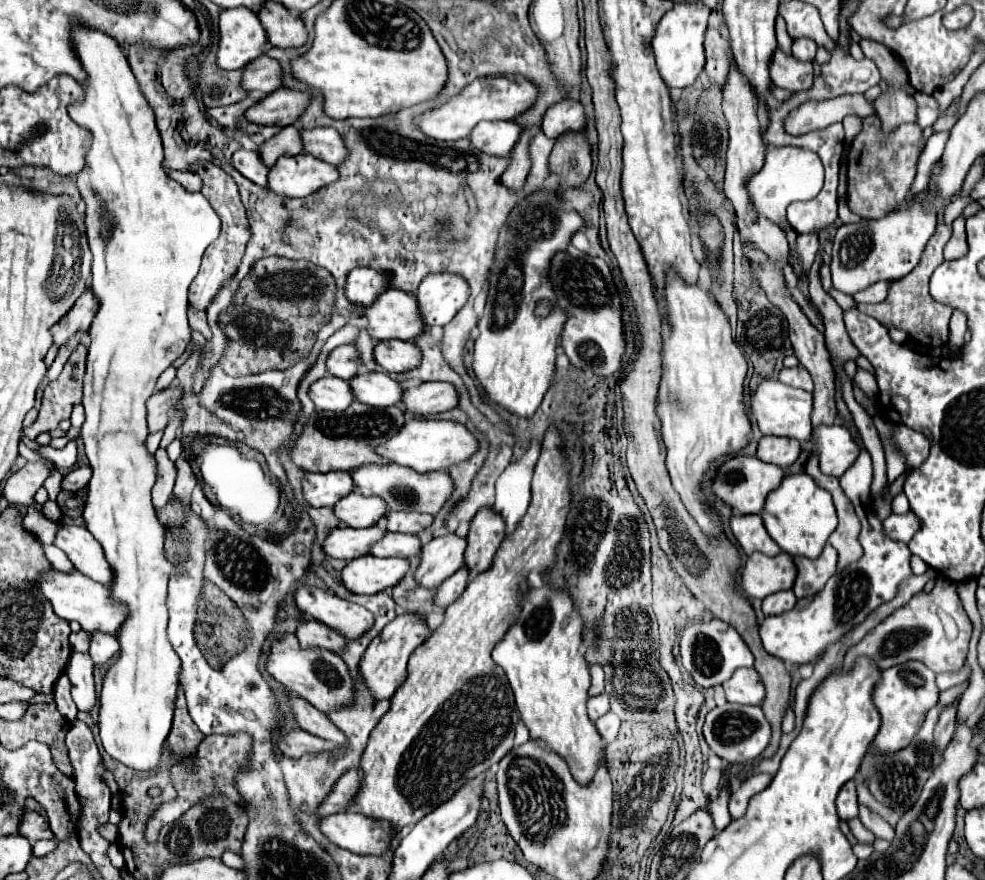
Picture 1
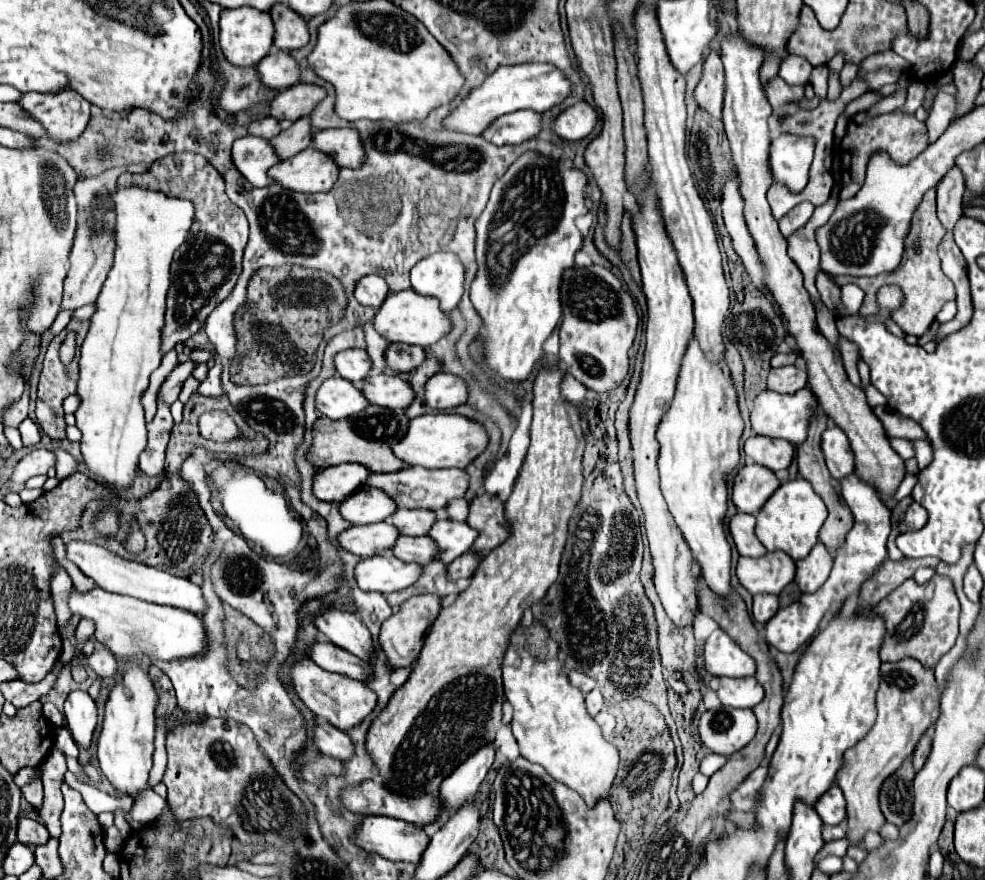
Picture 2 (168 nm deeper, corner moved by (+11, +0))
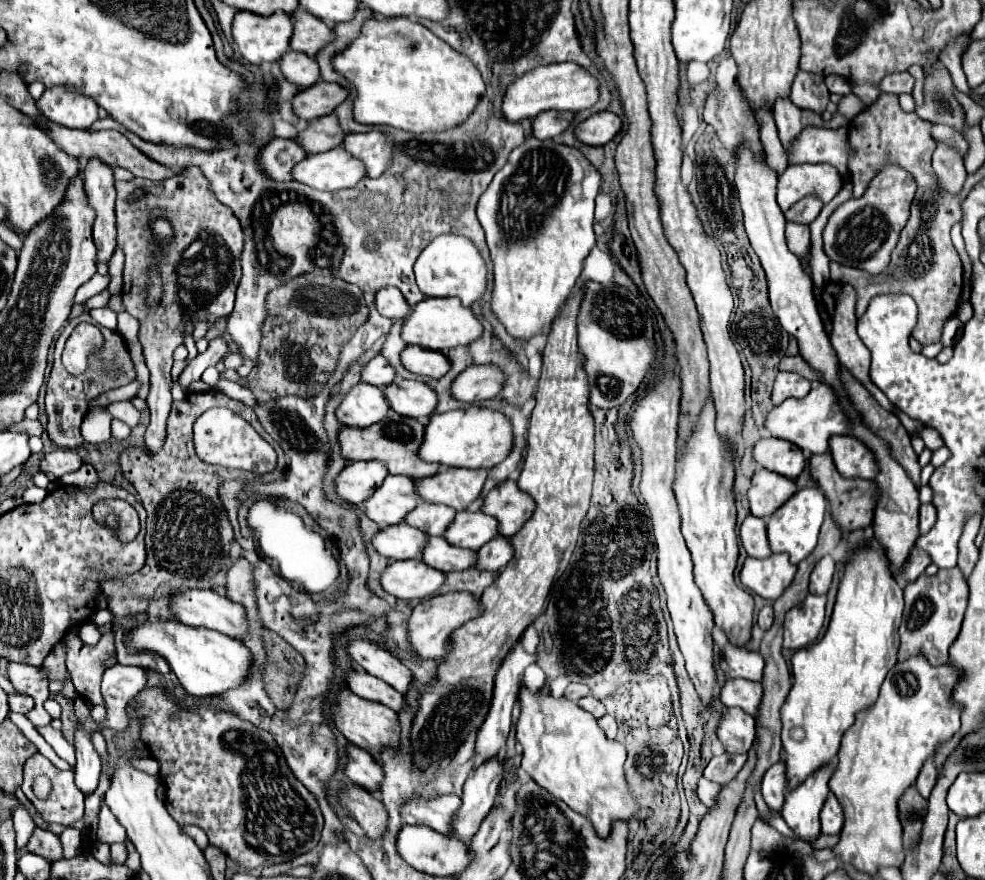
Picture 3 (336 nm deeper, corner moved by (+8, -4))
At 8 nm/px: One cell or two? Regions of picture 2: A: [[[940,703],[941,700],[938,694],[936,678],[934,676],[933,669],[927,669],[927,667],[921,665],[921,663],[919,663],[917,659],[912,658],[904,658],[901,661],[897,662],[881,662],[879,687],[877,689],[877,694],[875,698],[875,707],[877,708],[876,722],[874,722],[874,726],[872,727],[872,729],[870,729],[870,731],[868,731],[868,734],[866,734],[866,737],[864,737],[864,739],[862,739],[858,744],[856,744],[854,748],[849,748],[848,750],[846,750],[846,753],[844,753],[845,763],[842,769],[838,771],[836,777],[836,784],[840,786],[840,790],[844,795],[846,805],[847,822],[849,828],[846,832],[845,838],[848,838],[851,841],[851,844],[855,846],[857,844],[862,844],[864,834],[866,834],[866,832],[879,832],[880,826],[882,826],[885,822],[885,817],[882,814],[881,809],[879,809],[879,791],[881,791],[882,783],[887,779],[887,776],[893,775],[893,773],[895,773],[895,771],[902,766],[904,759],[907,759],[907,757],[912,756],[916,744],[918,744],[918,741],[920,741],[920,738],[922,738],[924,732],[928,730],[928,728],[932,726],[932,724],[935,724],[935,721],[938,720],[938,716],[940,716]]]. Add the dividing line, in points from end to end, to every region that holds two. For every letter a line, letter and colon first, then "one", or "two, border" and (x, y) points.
A: one

